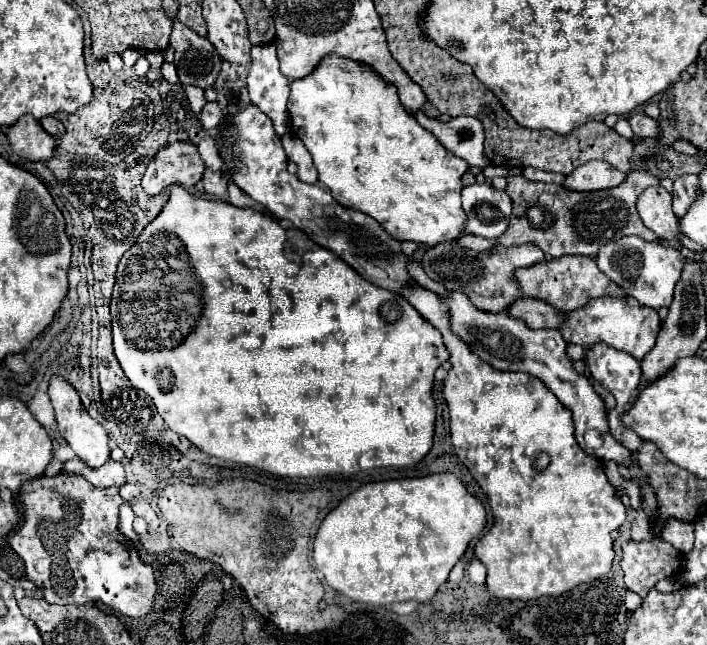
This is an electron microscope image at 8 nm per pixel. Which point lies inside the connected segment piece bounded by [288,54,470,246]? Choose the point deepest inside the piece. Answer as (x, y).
(373, 155)

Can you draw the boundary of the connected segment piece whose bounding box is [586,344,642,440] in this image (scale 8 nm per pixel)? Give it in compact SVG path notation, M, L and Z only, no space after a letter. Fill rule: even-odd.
M596 344L590 350L586 350L588 356L588 370L602 386L606 386L618 406L608 414L610 420L610 432L620 440L620 434L624 430L620 416L628 410L628 404L632 402L634 394L638 392L642 372L636 358L632 358L626 352L618 352L616 348L610 348L606 344Z

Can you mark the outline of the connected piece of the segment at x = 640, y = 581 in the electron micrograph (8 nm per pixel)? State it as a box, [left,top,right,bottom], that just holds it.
[622,540,682,596]

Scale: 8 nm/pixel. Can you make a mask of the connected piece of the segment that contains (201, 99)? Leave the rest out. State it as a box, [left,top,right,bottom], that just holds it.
[186,86,206,114]

